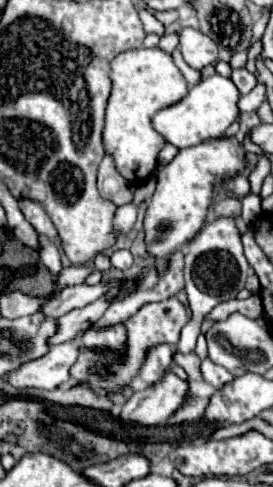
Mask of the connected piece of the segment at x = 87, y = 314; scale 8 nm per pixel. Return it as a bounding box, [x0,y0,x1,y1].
[50,298,108,344]

